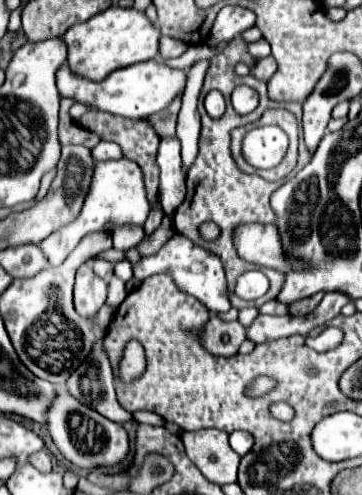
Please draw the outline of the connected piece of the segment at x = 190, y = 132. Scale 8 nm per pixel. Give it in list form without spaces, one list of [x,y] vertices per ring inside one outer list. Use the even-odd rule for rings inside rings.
[[[198,61],[188,71],[188,83],[182,95],[182,109],[178,115],[178,127],[176,137],[182,143],[182,165],[184,173],[190,169],[198,155],[198,137],[200,137],[200,113],[196,109],[198,95],[202,89],[202,81],[206,75],[210,61]]]

